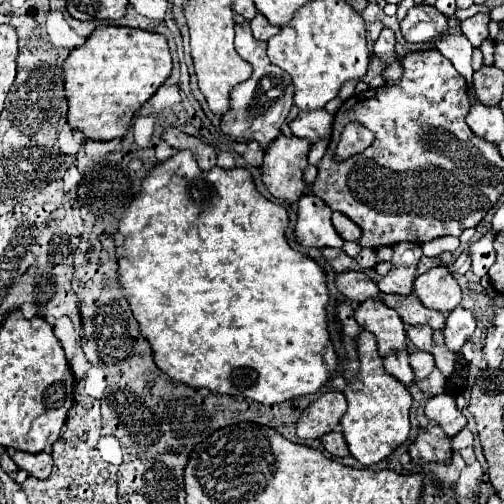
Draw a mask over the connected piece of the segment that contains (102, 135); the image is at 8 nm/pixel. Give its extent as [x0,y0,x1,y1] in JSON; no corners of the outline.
[63,26,171,140]

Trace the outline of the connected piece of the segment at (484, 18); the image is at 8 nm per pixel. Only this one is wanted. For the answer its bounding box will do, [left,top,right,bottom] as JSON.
[461,12,489,48]

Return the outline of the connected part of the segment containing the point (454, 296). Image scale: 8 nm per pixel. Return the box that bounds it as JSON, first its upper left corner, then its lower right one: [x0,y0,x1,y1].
[413,266,461,312]

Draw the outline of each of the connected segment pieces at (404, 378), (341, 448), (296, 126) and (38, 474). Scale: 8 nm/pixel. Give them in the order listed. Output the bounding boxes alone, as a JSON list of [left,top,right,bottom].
[[383,350,413,386],[321,430,349,458],[289,108,333,144],[13,452,53,478]]

